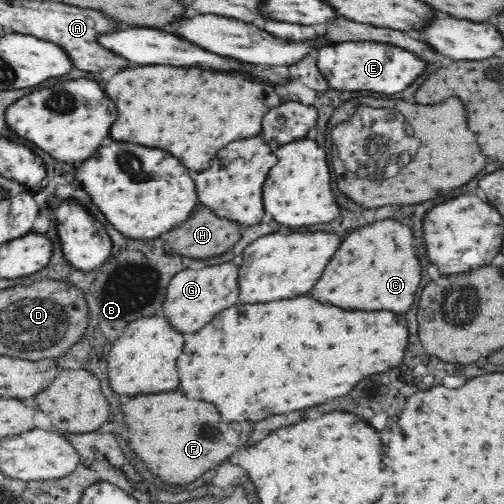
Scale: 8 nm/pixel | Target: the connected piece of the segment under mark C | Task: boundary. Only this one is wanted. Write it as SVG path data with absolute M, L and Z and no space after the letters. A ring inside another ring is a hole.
M382 220L362 226L344 238L310 290L310 296L322 304L332 304L342 310L388 310L402 314L412 308L418 282L420 264L412 246L412 232L394 220Z

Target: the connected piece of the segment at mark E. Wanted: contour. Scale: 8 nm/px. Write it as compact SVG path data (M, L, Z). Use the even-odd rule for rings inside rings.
M340 42L336 46L324 46L318 52L318 68L328 80L329 88L336 90L370 90L382 94L394 94L408 88L424 70L424 62L412 52L398 46L376 42Z

